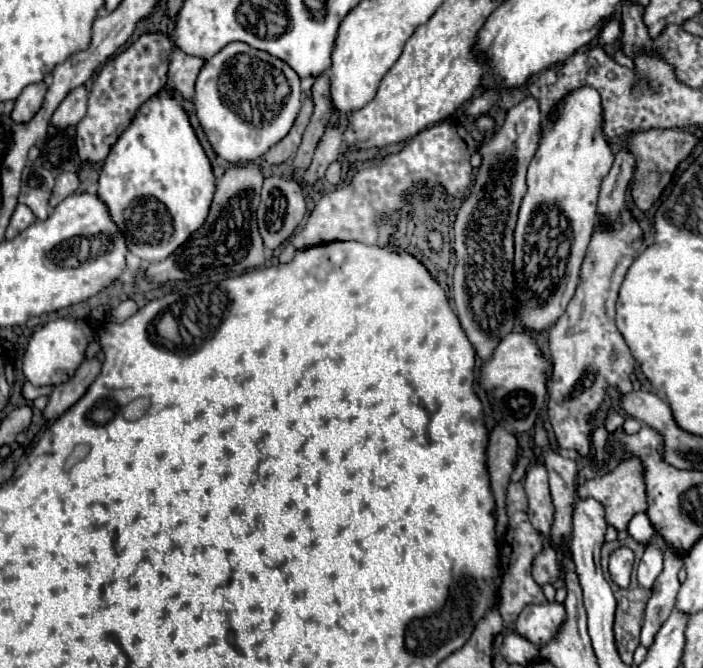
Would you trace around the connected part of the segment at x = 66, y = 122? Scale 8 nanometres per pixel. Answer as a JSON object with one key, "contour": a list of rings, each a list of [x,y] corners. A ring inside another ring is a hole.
{"contour":[[[79,86],[67,94],[67,98],[59,104],[59,108],[51,116],[51,124],[55,128],[69,128],[75,126],[83,116],[87,108],[87,90],[85,86]]]}

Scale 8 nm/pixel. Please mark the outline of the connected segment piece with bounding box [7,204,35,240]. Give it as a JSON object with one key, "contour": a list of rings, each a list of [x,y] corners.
{"contour":[[[19,204],[13,212],[13,216],[11,216],[11,222],[9,222],[9,228],[7,228],[7,240],[15,238],[19,232],[29,228],[33,222],[35,222],[33,212],[25,204]]]}

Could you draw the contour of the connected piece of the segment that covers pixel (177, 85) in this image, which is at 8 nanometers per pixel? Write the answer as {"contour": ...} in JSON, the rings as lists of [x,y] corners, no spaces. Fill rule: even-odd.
{"contour":[[[173,46],[173,54],[169,56],[169,80],[165,88],[173,90],[177,96],[191,100],[195,96],[195,82],[201,68],[203,68],[201,58],[187,56],[185,52]]]}

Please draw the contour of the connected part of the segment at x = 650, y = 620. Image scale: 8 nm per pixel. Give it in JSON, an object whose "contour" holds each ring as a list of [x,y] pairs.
{"contour":[[[675,552],[665,554],[665,568],[657,576],[657,584],[653,584],[653,596],[647,602],[645,610],[645,622],[641,630],[641,644],[649,648],[653,644],[653,636],[659,632],[661,624],[669,618],[671,610],[677,602],[679,592],[679,580],[677,574],[683,566],[683,560]]]}

